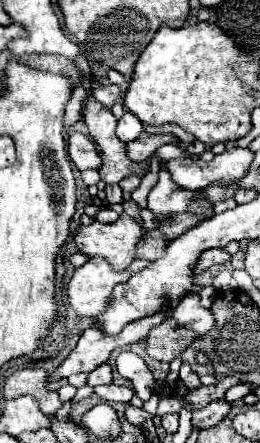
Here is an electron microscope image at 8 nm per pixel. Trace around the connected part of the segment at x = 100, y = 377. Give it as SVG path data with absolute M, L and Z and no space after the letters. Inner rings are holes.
M102 364L96 370L92 370L88 374L88 384L90 386L98 386L98 384L110 384L112 382L112 368L110 364Z

